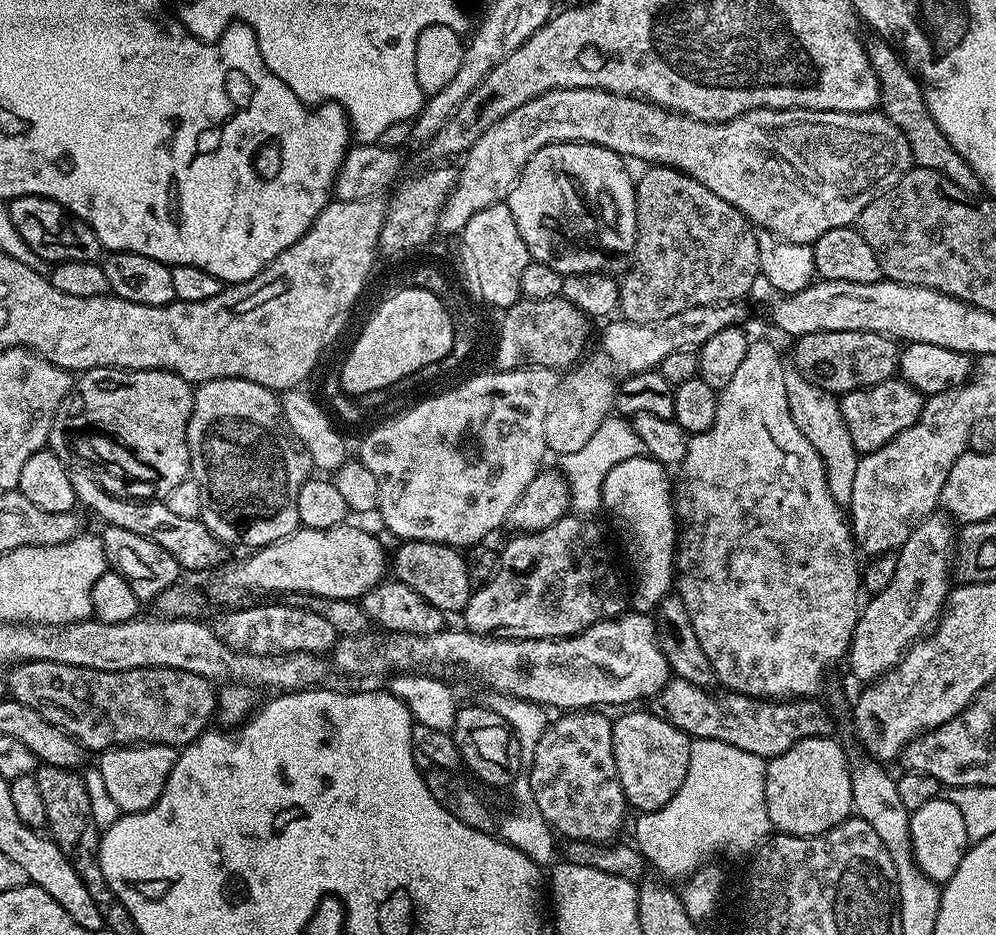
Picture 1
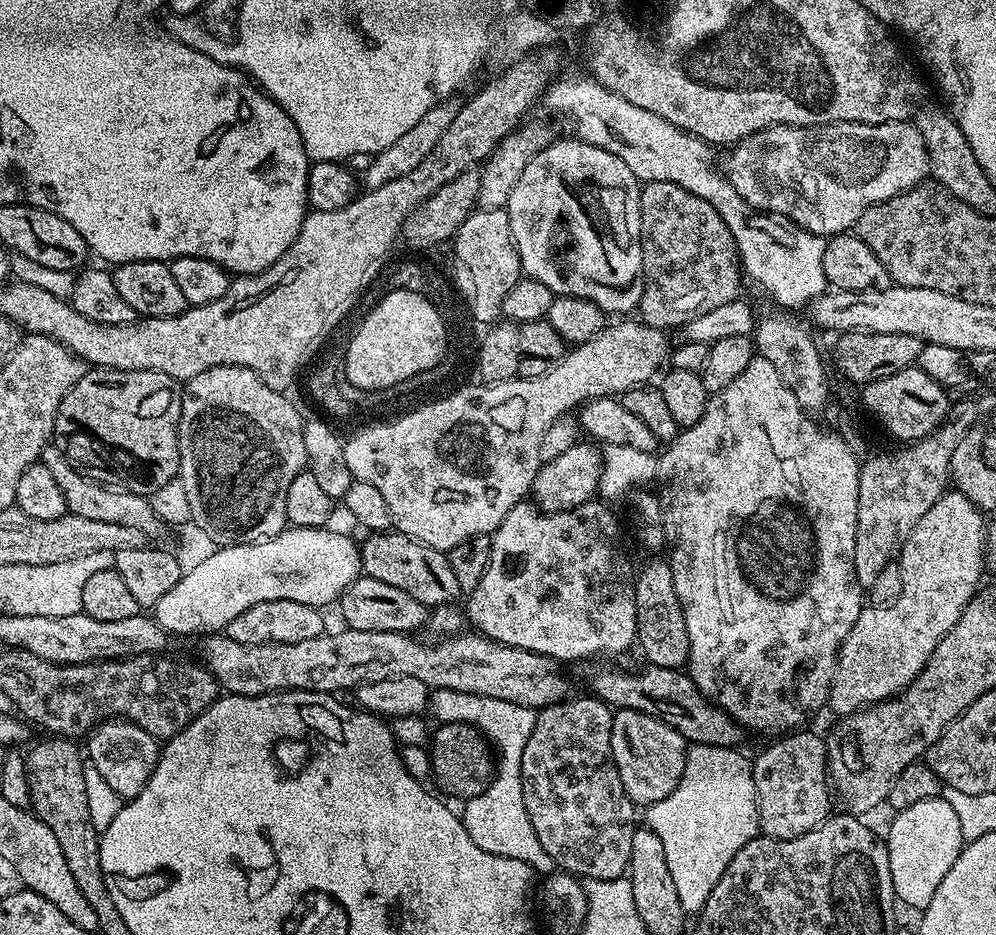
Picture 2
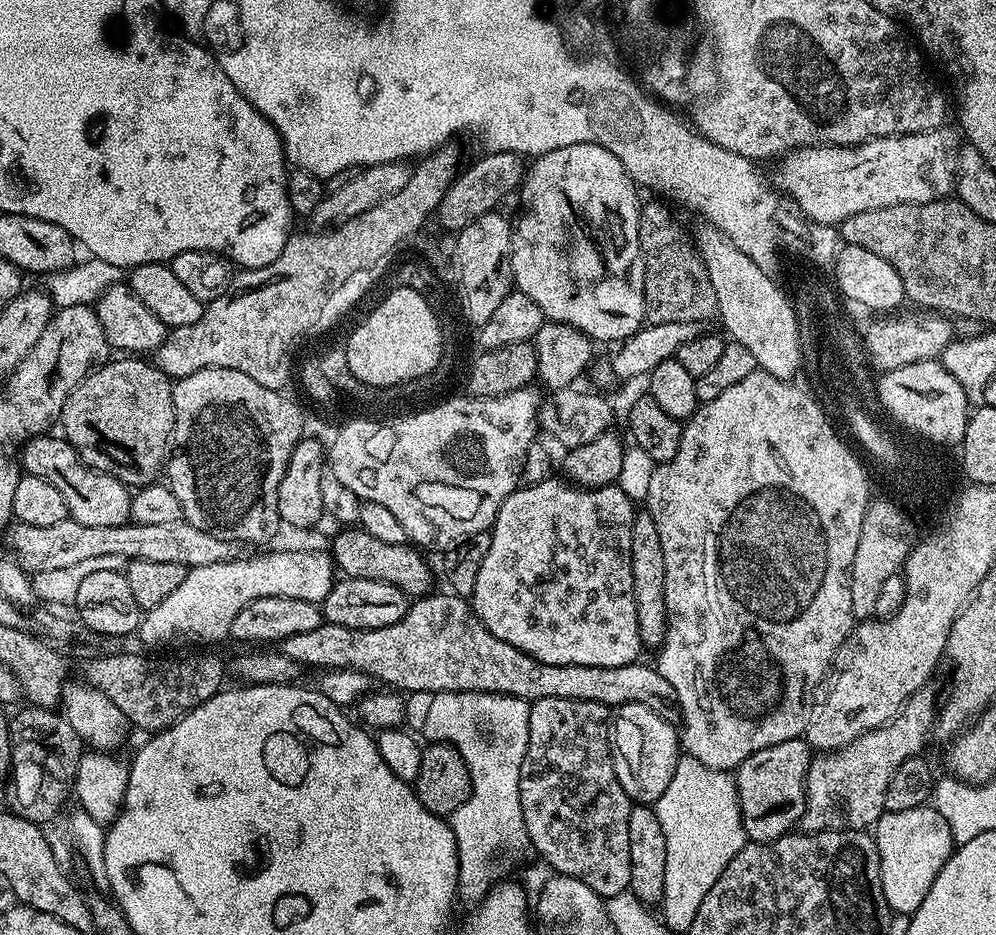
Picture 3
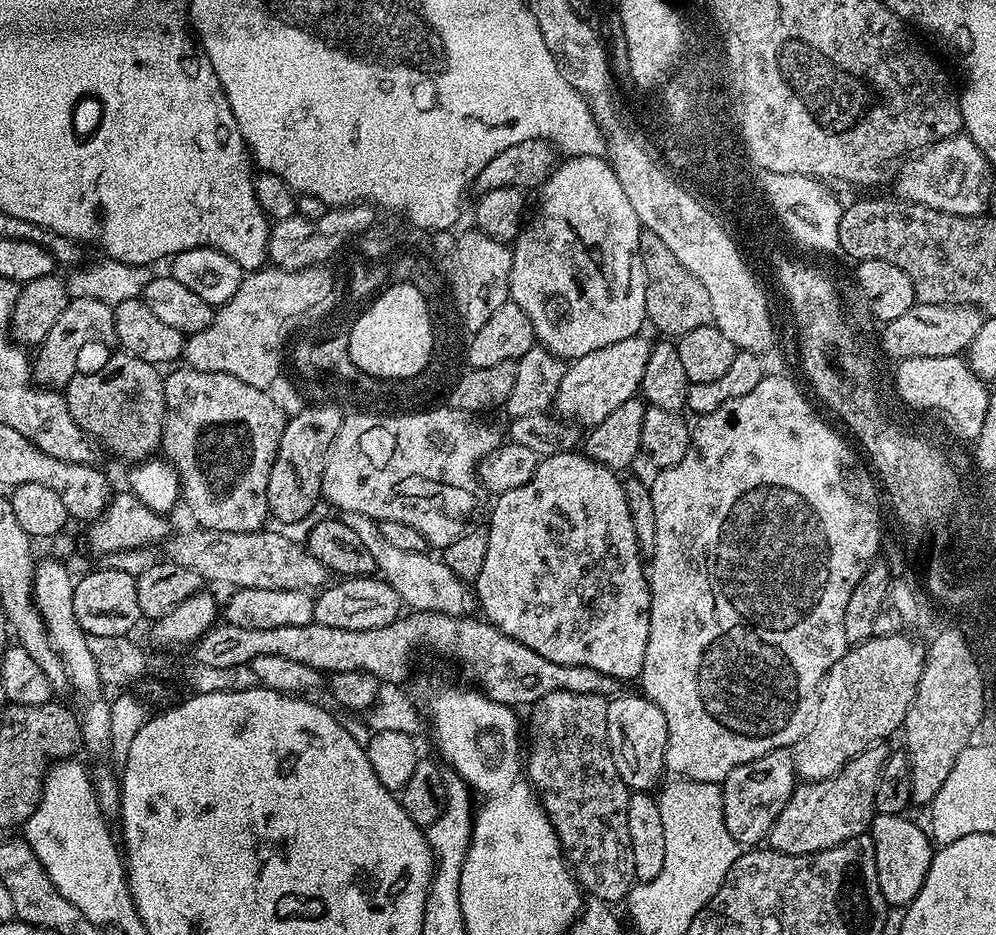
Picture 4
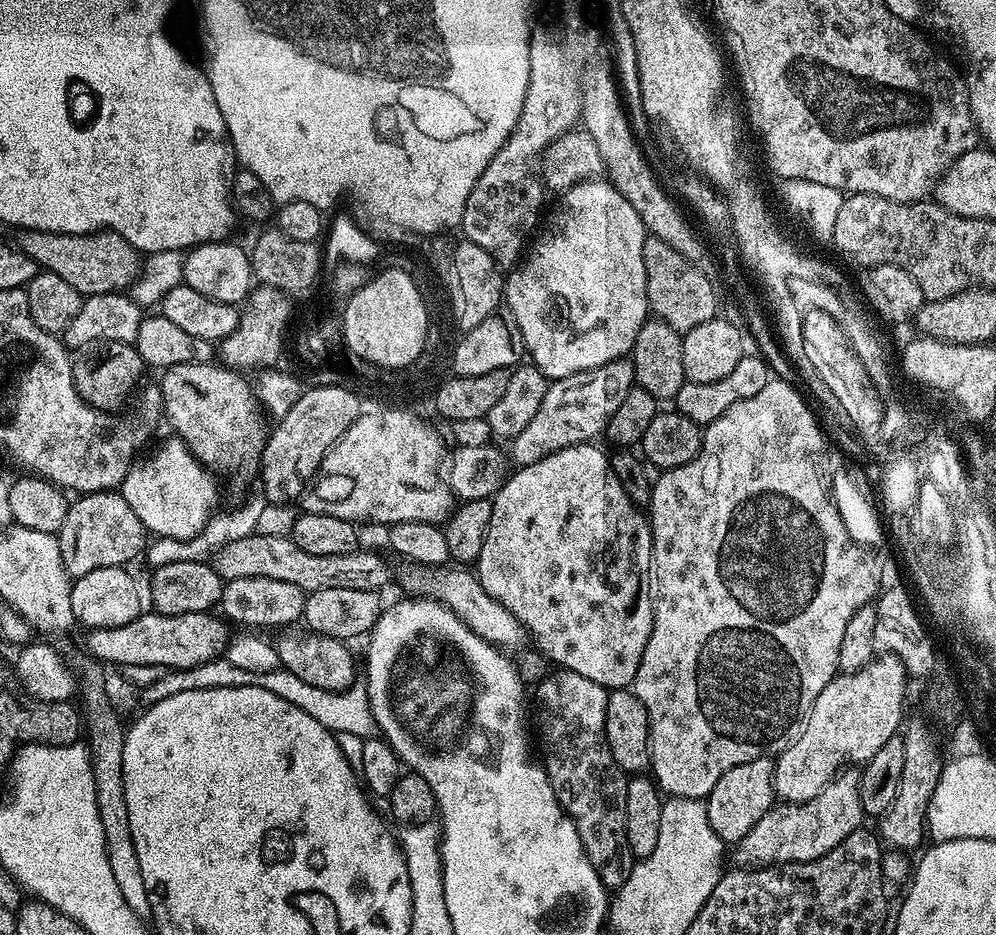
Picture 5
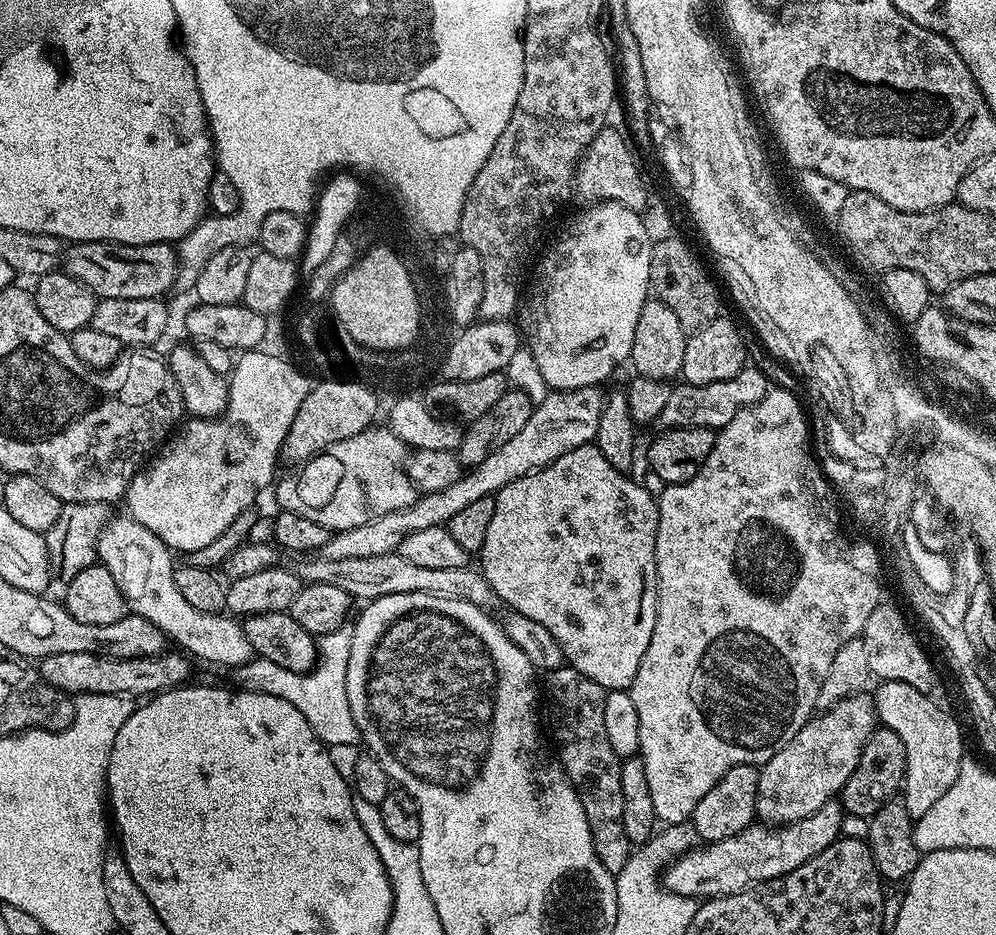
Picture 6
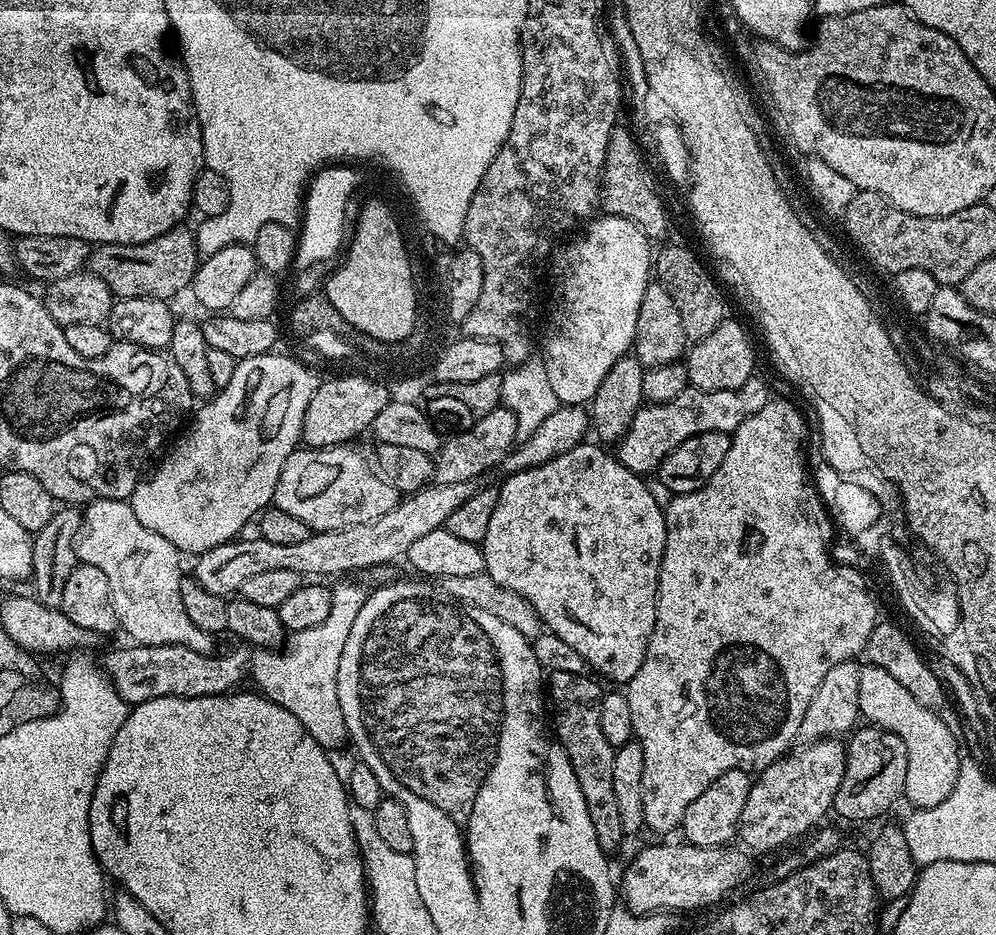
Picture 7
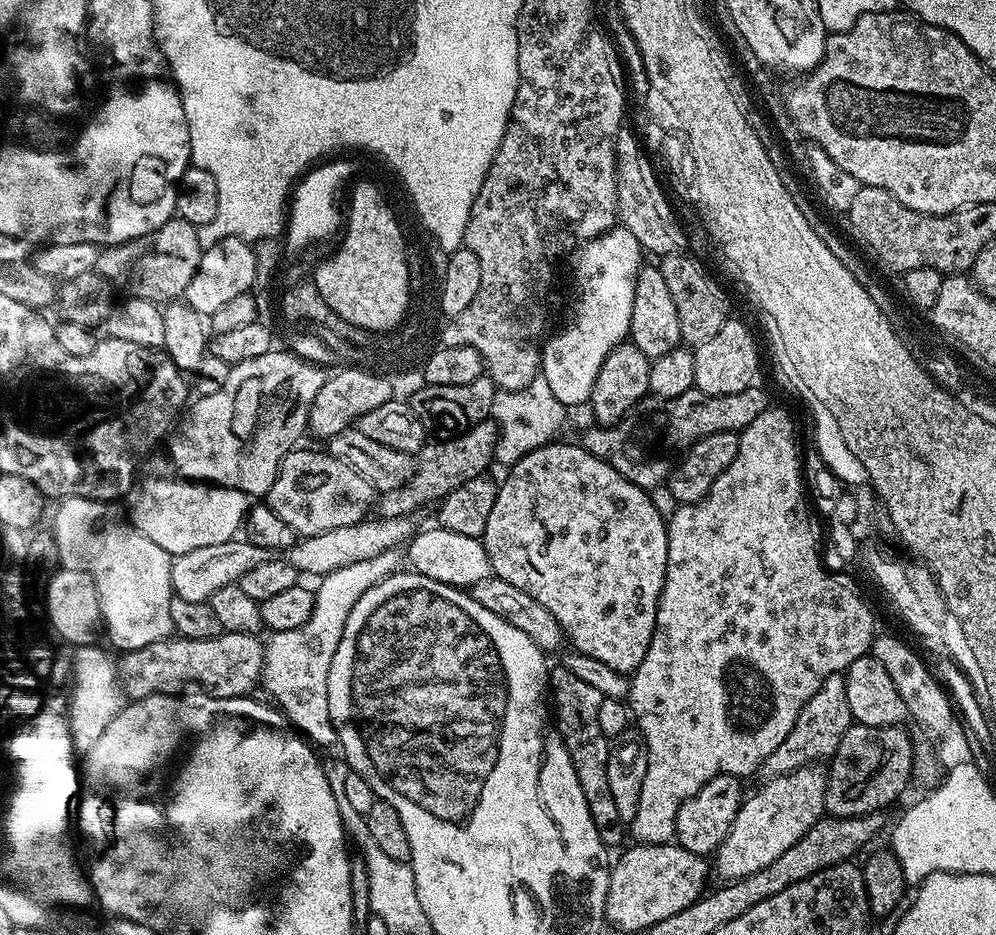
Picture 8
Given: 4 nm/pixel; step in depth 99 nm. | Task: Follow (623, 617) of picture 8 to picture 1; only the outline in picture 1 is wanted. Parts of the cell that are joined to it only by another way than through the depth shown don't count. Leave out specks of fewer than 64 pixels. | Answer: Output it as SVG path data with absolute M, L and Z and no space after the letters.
M569 514L561 518L554 526L550 526L541 532L521 532L513 535L513 540L508 540L504 548L499 549L500 565L490 578L490 582L479 585L473 591L472 597L468 599L468 605L464 607L462 619L463 627L467 631L478 634L479 636L497 636L498 638L510 638L511 640L559 640L561 636L573 636L578 634L583 628L594 626L603 620L613 620L615 616L622 616L626 611L624 605L624 592L620 589L620 580L616 577L616 568L612 565L612 560L608 557L608 548L604 545L604 536L600 533L600 528L595 524L595 519L581 518L576 514Z

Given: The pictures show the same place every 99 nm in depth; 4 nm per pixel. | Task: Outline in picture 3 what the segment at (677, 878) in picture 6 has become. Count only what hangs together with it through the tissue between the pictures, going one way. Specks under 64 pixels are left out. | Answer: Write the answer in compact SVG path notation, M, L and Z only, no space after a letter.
M932 686L922 687L882 726L835 752L813 755L806 778L806 806L799 827L805 832L871 829L885 813L886 786L890 786L894 770L898 770L906 758L925 751L924 743L933 735L937 711L935 690Z

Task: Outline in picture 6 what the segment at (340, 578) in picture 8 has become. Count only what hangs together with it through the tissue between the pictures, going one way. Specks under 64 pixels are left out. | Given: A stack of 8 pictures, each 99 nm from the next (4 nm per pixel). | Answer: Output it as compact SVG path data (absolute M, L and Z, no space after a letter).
M351 627L335 628L319 637L318 663L312 671L295 672L278 666L278 662L253 658L231 673L231 683L245 692L274 694L274 698L290 702L290 706L294 706L302 713L302 718L310 722L310 730L314 730L316 737L325 746L336 749L344 748L347 744L359 745L362 737L354 722L354 714L350 714L350 702L346 698L346 662L350 658L351 641Z

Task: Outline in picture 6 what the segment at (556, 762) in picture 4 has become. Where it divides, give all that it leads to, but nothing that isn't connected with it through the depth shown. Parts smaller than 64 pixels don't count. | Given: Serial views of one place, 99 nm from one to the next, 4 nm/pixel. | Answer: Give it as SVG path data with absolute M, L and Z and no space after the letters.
M570 666L551 669L545 676L548 677L542 680L542 704L548 707L548 728L556 743L555 755L582 802L582 810L586 810L594 850L602 866L610 873L618 873L628 861L630 842L626 838L626 826L622 826L621 761L610 746L610 738L606 738L608 692Z

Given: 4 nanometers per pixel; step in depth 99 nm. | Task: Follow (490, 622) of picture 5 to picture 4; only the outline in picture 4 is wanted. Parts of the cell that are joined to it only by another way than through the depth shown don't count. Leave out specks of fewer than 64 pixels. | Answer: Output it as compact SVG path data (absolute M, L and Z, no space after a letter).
M346 512L343 513L342 519L346 526L350 526L350 530L354 530L354 534L358 534L358 538L362 538L362 546L366 546L366 550L370 550L370 554L374 558L376 572L391 586L394 594L398 594L401 605L417 612L441 612L447 616L467 616L473 611L471 609L474 608L473 589L462 578L458 578L454 574L454 570L450 570L450 566L444 564L443 559L436 558L433 564L428 564L428 558L430 558L428 552L398 550L398 546L394 546L394 542L385 538L381 525L366 514Z

